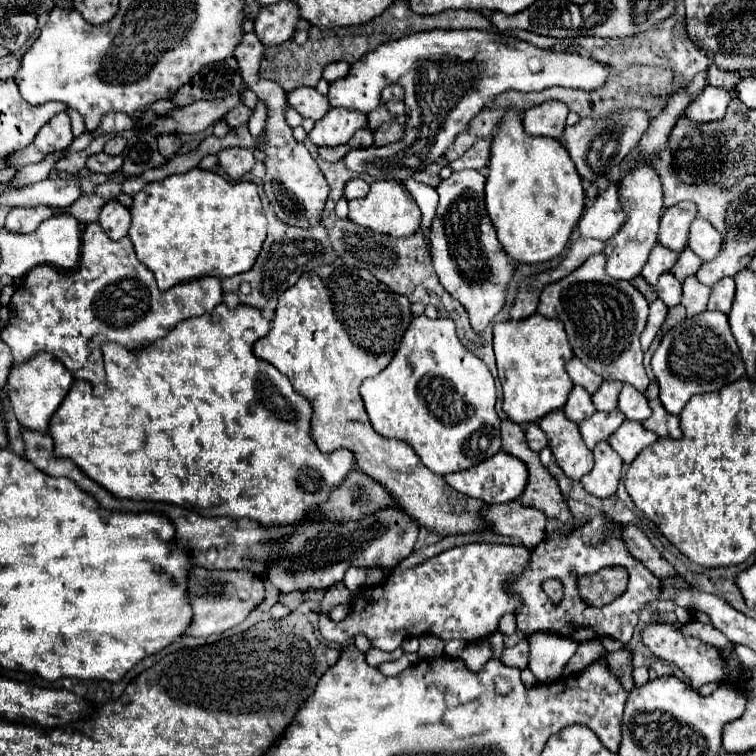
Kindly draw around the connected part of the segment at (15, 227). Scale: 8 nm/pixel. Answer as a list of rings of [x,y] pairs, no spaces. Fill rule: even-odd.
[[[46,205],[38,207],[12,207],[12,211],[6,217],[6,229],[14,233],[32,233],[38,229],[38,225],[52,217],[54,209]]]

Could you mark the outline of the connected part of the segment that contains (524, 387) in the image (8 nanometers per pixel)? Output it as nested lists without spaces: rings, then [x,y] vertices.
[[[540,313],[520,321],[502,321],[494,325],[494,353],[498,379],[502,383],[502,411],[514,423],[532,423],[554,409],[562,409],[572,381],[564,369],[572,359],[572,349],[566,331],[558,319],[548,319]]]

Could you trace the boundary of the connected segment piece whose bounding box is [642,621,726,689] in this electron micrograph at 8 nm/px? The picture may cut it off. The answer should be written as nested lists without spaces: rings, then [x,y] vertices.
[[[674,621],[674,623],[652,623],[644,629],[642,633],[642,641],[646,647],[650,647],[650,651],[662,659],[662,661],[670,661],[674,663],[688,679],[690,679],[690,687],[698,689],[704,683],[724,683],[726,681],[726,663],[724,657],[720,653],[720,649],[716,649],[710,643],[700,641],[698,637],[690,637],[682,633],[684,623]]]

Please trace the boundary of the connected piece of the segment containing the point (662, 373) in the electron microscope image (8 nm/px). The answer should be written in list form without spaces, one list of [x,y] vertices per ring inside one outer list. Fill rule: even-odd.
[[[702,311],[674,325],[660,341],[652,357],[652,371],[660,383],[660,401],[672,415],[680,415],[688,399],[696,393],[720,391],[726,383],[746,375],[736,339],[730,333],[728,315],[720,311]]]

